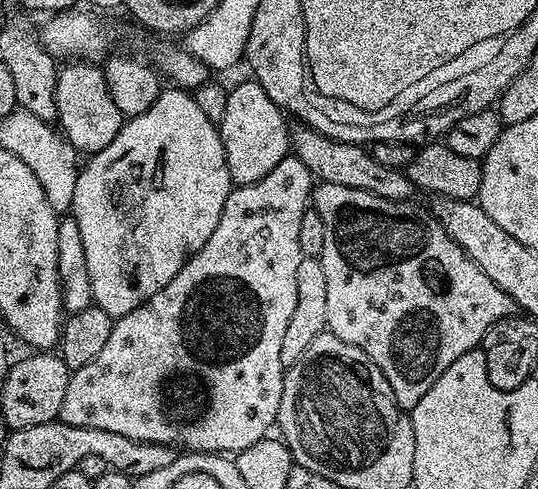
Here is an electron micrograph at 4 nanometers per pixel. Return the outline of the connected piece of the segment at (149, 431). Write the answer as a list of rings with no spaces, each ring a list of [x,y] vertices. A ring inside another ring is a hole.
[[[287,156],[280,160],[280,164],[276,164],[276,168],[272,168],[272,172],[268,172],[268,176],[264,176],[264,180],[256,180],[256,184],[234,186],[228,200],[224,200],[220,224],[216,224],[216,232],[208,236],[208,244],[187,258],[180,272],[176,272],[176,276],[172,276],[172,280],[164,284],[156,296],[115,321],[112,336],[108,336],[104,349],[96,355],[92,364],[84,364],[84,368],[71,373],[68,392],[64,392],[64,404],[58,413],[61,422],[80,428],[104,428],[107,432],[120,432],[120,436],[128,436],[130,440],[155,442],[181,448],[186,452],[223,456],[237,456],[244,448],[252,448],[252,444],[267,437],[278,421],[284,377],[280,347],[284,341],[284,332],[288,329],[288,320],[292,320],[292,311],[296,308],[296,271],[303,258],[300,252],[300,220],[311,205],[315,185],[316,179],[308,172],[308,168],[304,168],[302,161]]]

